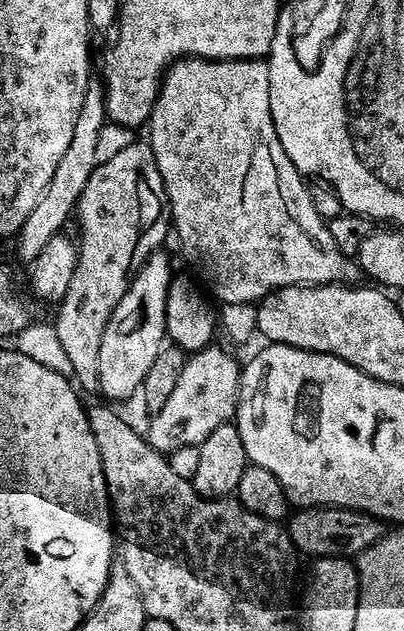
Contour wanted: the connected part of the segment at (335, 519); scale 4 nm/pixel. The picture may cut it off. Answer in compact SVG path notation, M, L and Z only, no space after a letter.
M319 505L298 508L288 518L287 532L293 541L294 550L301 555L306 553L309 559L319 557L353 559L366 553L375 542L381 540L387 532L387 525L380 517L372 517L369 513L360 513L357 509Z

